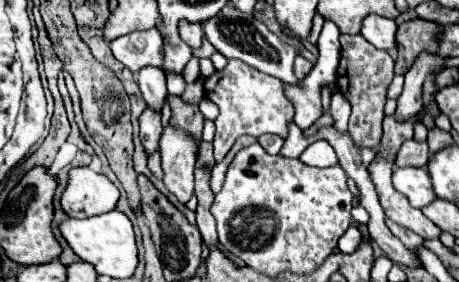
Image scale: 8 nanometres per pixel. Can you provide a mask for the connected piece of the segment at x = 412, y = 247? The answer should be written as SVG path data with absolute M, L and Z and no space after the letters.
M387 219L387 225L391 227L391 231L393 231L393 235L397 237L397 239L401 239L401 243L419 259L419 253L417 253L417 247L419 245L423 245L423 239L417 235L417 233L413 233L413 231L409 231L409 229L405 229L405 227L401 227L401 225L395 225L395 223L389 223L389 219Z

